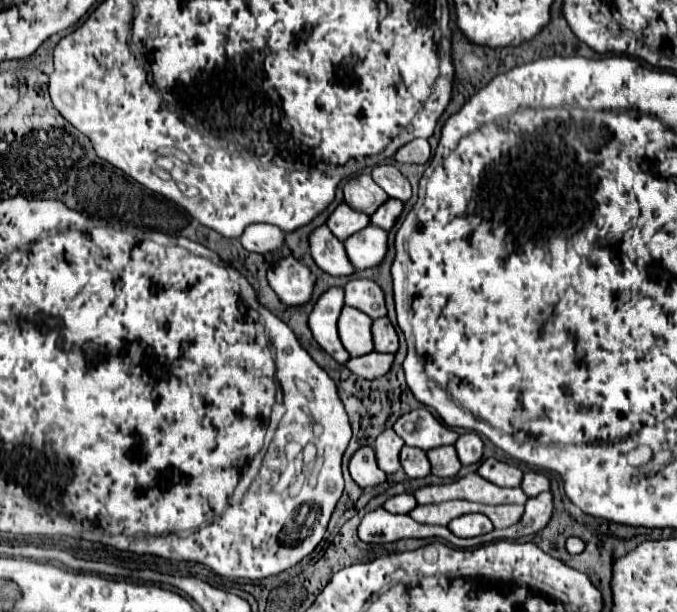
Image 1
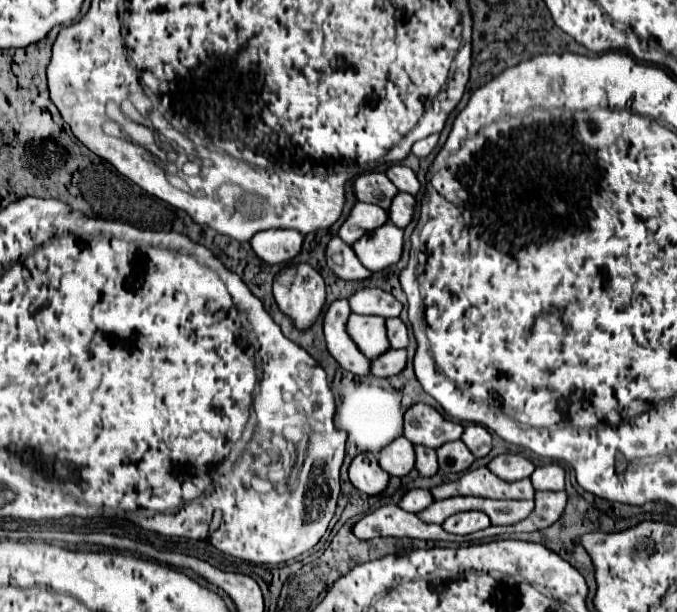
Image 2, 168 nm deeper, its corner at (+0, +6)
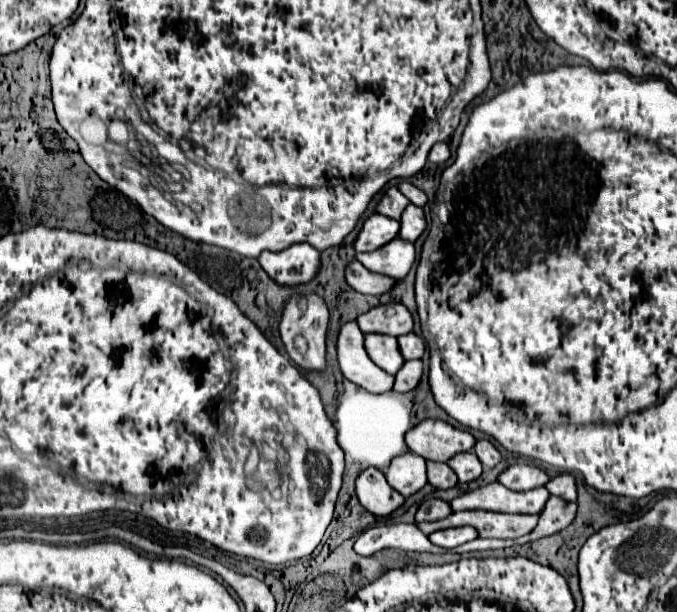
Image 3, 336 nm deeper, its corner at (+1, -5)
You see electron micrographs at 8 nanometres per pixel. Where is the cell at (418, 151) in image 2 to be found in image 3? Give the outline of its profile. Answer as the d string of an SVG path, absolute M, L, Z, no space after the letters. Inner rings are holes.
M438 142L438 144L434 144L434 148L430 150L430 156L428 156L428 160L430 160L430 162L438 162L438 164L446 162L448 158L450 158L448 142Z

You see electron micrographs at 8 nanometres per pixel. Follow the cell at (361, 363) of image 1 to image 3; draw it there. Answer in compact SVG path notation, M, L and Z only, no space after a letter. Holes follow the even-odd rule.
M408 360L400 368L400 372L396 374L394 390L396 392L410 392L410 390L414 390L420 384L420 380L422 380L422 370L424 370L422 360Z

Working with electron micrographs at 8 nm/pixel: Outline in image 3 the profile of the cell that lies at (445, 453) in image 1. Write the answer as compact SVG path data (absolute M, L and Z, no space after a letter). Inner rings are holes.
M474 452L456 454L454 458L448 460L448 466L458 474L460 482L472 482L482 474L482 462Z

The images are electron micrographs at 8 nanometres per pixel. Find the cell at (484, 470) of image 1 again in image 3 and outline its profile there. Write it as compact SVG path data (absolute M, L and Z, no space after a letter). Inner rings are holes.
M514 464L514 466L506 468L498 478L500 484L504 484L506 488L516 490L516 492L534 490L538 486L544 486L548 480L550 480L550 476L544 470L540 470L536 466L528 466L528 464Z

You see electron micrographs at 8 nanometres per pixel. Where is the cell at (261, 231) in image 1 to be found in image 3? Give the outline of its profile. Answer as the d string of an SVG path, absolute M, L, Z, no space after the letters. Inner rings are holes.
M294 244L292 248L286 248L282 252L262 252L258 258L260 266L264 268L264 272L278 284L282 286L298 286L298 284L306 284L310 280L314 280L314 274L318 274L318 266L322 266L320 260L320 252L310 246L310 244Z

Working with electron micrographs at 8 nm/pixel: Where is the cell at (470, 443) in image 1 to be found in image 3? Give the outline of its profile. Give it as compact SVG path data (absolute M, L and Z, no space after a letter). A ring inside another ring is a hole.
M478 440L474 446L474 454L486 468L494 468L500 462L500 450L490 440Z

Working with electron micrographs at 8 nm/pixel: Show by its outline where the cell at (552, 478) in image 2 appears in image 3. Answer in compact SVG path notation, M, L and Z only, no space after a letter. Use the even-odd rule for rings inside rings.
M558 474L556 478L552 478L546 484L546 488L550 490L550 494L560 496L560 498L564 498L568 502L574 502L576 496L578 496L578 492L576 492L576 480L574 480L572 474Z

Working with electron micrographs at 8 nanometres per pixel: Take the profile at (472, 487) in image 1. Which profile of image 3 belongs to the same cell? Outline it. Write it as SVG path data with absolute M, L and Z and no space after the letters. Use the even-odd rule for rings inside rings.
M500 482L486 484L478 490L466 492L454 498L452 510L492 510L492 512L512 512L512 514L540 514L550 492L546 488L534 488L528 492L506 490Z

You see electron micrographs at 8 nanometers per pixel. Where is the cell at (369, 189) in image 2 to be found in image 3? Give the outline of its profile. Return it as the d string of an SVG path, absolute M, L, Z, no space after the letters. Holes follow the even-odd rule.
M392 186L392 188L388 188L386 194L382 196L380 204L376 206L376 212L378 212L378 214L384 214L384 216L388 216L388 218L400 220L402 212L404 212L404 208L406 208L408 204L410 204L410 200L408 200L396 186Z

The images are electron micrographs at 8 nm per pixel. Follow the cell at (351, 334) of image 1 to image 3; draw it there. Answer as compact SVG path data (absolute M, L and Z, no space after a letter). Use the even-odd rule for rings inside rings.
M366 334L366 352L374 364L384 368L388 374L396 374L402 368L404 358L400 356L398 340L382 334Z

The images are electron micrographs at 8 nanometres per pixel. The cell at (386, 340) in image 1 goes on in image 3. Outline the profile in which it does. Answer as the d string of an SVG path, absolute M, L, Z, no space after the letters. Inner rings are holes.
M406 334L406 336L400 336L398 338L398 344L400 344L400 352L404 356L404 360L412 360L412 358L422 358L424 356L424 340L416 334Z

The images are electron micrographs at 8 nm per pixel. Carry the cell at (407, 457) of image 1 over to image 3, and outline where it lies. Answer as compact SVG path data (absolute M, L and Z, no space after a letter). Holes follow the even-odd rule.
M428 462L428 482L440 490L446 490L446 488L454 488L458 484L458 476L448 464Z

